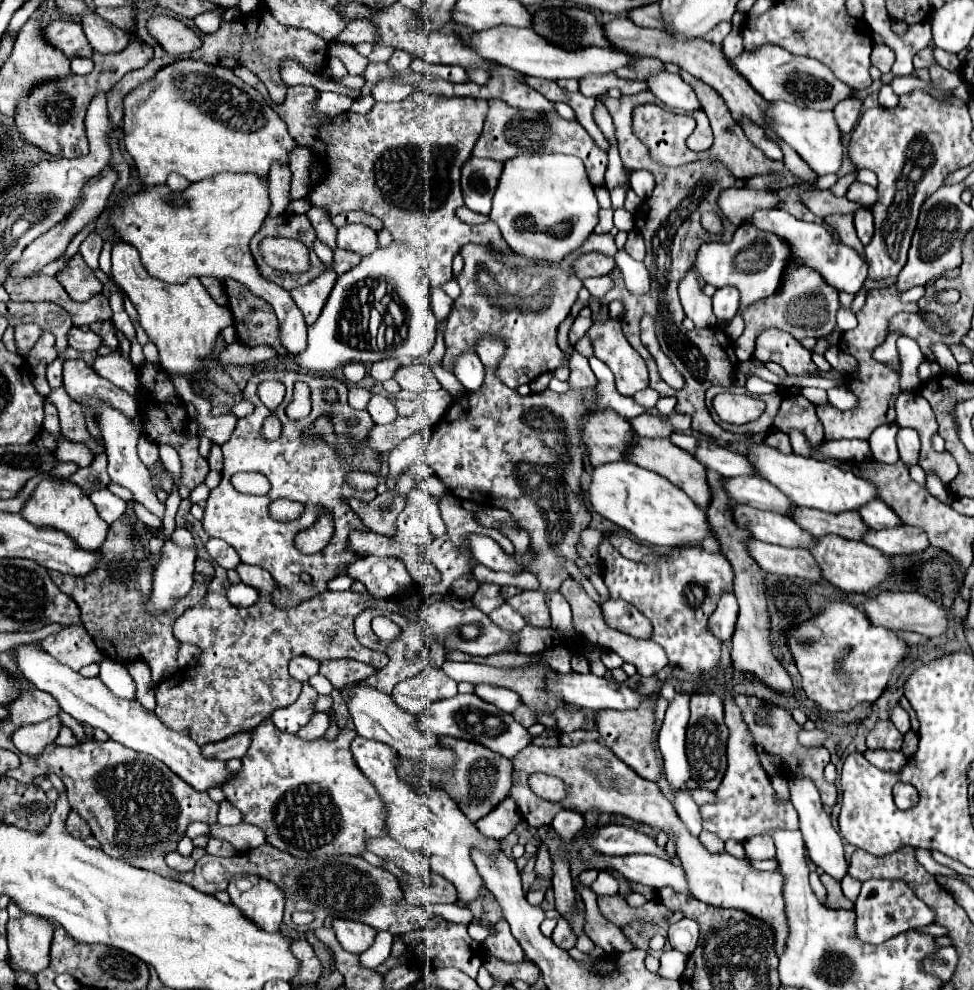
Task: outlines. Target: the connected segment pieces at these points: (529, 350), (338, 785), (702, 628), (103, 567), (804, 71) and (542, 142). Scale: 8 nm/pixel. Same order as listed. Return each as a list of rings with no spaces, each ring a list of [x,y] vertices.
[[[591,233],[583,247],[571,253],[571,273],[563,265],[541,263],[541,267],[537,267],[533,263],[525,263],[525,259],[515,253],[505,255],[493,247],[475,243],[465,245],[461,249],[465,267],[455,277],[461,287],[461,295],[451,307],[443,333],[447,347],[443,357],[445,369],[451,371],[453,359],[463,351],[471,351],[475,337],[483,333],[493,333],[505,339],[507,353],[499,363],[497,377],[511,389],[535,381],[541,373],[553,373],[555,369],[565,367],[569,363],[569,357],[557,347],[557,327],[569,315],[571,305],[577,301],[579,293],[579,277],[573,271],[573,263],[579,255],[589,251],[614,257],[617,253],[615,237],[611,233]]]
[[[271,717],[263,719],[251,731],[251,747],[241,759],[241,769],[235,779],[221,787],[225,799],[237,807],[245,823],[257,825],[265,831],[267,841],[293,855],[293,857],[319,857],[319,855],[359,855],[365,851],[365,839],[385,833],[383,829],[383,803],[375,793],[375,787],[357,771],[349,745],[357,731],[343,727],[331,741],[319,737],[305,741],[297,733],[283,733],[275,727]]]
[[[603,535],[599,561],[611,597],[631,603],[651,621],[651,639],[665,649],[669,667],[679,667],[691,675],[709,675],[719,669],[723,643],[709,631],[707,621],[717,607],[719,595],[733,587],[733,571],[725,555],[709,553],[701,547],[679,547],[653,563],[635,563],[625,559]]]
[[[125,517],[117,519],[107,535],[107,541],[101,547],[103,557],[101,557],[101,565],[85,575],[85,577],[73,577],[73,575],[63,575],[57,571],[51,571],[51,579],[55,581],[55,585],[67,593],[81,609],[81,617],[83,617],[83,627],[87,629],[87,633],[95,639],[97,647],[101,647],[107,657],[127,663],[127,661],[135,661],[135,659],[143,659],[149,663],[151,667],[151,677],[155,683],[167,679],[169,675],[177,673],[177,649],[179,649],[179,641],[173,635],[173,623],[177,621],[177,617],[183,615],[183,611],[187,611],[189,607],[193,607],[195,603],[199,603],[205,593],[207,593],[207,583],[199,585],[195,583],[193,589],[189,591],[189,595],[185,599],[181,599],[169,613],[159,615],[159,617],[151,617],[147,613],[143,613],[141,603],[143,599],[147,599],[149,591],[151,591],[151,569],[147,563],[147,557],[143,555],[143,551],[139,549],[137,541],[131,535],[131,525]]]
[[[771,43],[761,45],[755,51],[743,51],[741,55],[729,59],[729,63],[767,101],[787,101],[787,103],[795,103],[799,107],[823,109],[825,111],[825,109],[833,109],[839,101],[843,101],[855,93],[851,87],[841,83],[817,59],[791,55],[787,49],[783,49],[779,45],[771,45]]]
[[[493,99],[489,101],[489,111],[485,117],[483,133],[477,139],[473,147],[473,157],[483,159],[495,159],[495,161],[507,161],[511,157],[523,155],[523,153],[565,153],[575,155],[585,163],[587,175],[593,185],[605,185],[603,175],[607,169],[607,153],[601,151],[593,139],[587,135],[587,131],[577,121],[565,121],[559,115],[539,115],[533,111],[519,111],[509,107],[507,103]]]

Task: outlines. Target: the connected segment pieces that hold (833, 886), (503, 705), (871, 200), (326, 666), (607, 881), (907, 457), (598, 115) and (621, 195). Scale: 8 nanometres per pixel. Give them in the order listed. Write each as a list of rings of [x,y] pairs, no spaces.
[[[823,873],[820,876],[820,880],[825,885],[825,889],[827,889],[825,907],[829,907],[829,909],[853,909],[853,903],[843,895],[841,885],[835,879],[831,879],[829,875]]]
[[[489,683],[475,685],[475,695],[479,695],[487,703],[493,703],[497,709],[501,709],[505,713],[513,713],[521,701],[515,691],[511,691],[507,687],[495,687]]]
[[[855,181],[851,187],[849,187],[849,201],[853,203],[859,203],[863,207],[873,207],[877,201],[879,201],[879,193],[875,187],[871,185],[865,185],[861,181]]]
[[[335,659],[335,661],[323,661],[321,667],[319,667],[319,673],[325,675],[333,687],[341,689],[343,685],[349,685],[349,683],[357,683],[369,675],[375,673],[375,667],[371,665],[365,665],[365,663],[359,663],[355,659]]]
[[[599,871],[599,877],[597,877],[595,883],[591,885],[591,889],[595,891],[597,897],[617,895],[617,893],[619,893],[619,883],[617,883],[615,875],[611,875],[609,871]]]
[[[899,429],[897,447],[901,461],[911,467],[919,463],[919,435],[915,429]]]
[[[597,101],[597,107],[595,107],[595,121],[599,125],[599,129],[603,131],[603,135],[607,137],[607,141],[611,141],[613,145],[617,145],[617,139],[615,139],[615,125],[607,113],[607,109],[603,107],[601,101]]]
[[[627,181],[625,185],[615,187],[615,189],[611,191],[611,205],[613,205],[613,209],[623,207],[623,201],[625,201],[625,191],[627,191],[627,189],[629,189],[629,181]]]

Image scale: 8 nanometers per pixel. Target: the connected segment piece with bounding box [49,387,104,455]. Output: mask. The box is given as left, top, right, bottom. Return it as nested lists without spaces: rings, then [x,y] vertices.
[[[57,387],[49,393],[51,403],[57,407],[59,411],[59,421],[61,421],[61,431],[67,439],[71,441],[79,441],[85,443],[91,452],[95,455],[104,452],[104,446],[97,445],[95,439],[87,433],[85,427],[85,419],[83,419],[83,411],[81,407],[67,395],[67,391],[63,387]]]

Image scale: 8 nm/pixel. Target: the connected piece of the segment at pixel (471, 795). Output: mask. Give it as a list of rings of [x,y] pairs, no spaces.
[[[439,737],[439,741],[441,745],[457,751],[455,771],[449,775],[449,779],[443,777],[441,789],[445,789],[463,807],[463,813],[471,821],[485,817],[499,801],[507,797],[511,789],[511,773],[513,773],[511,761],[475,741],[465,741],[465,739],[455,739],[455,737]]]

